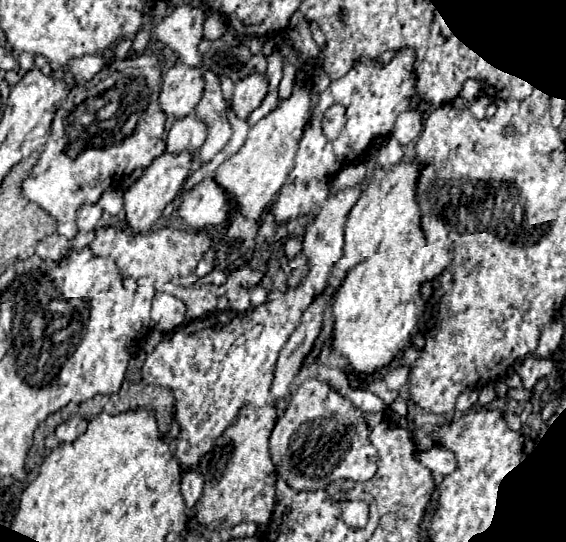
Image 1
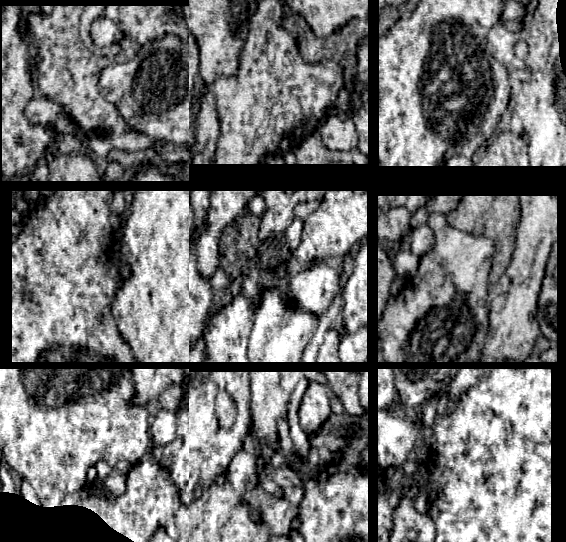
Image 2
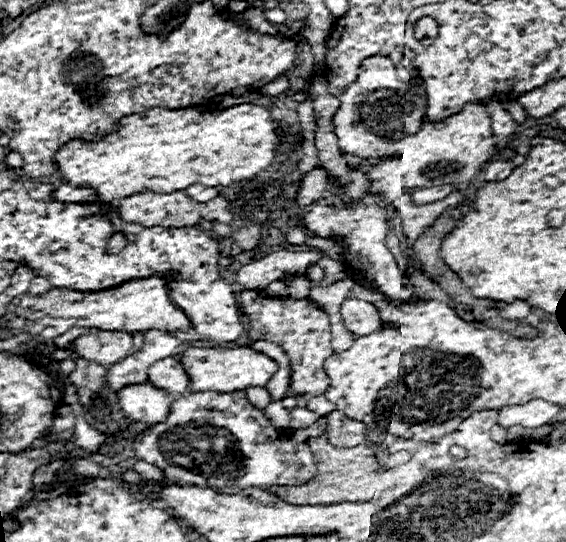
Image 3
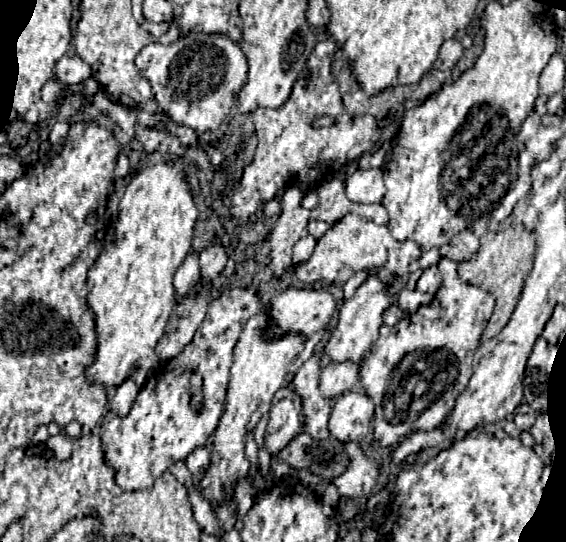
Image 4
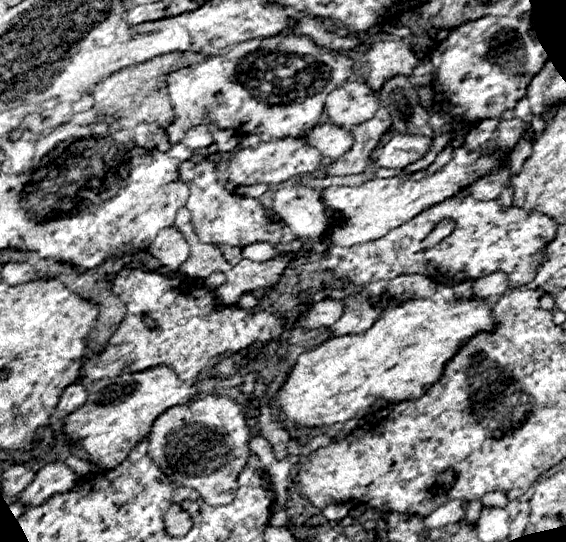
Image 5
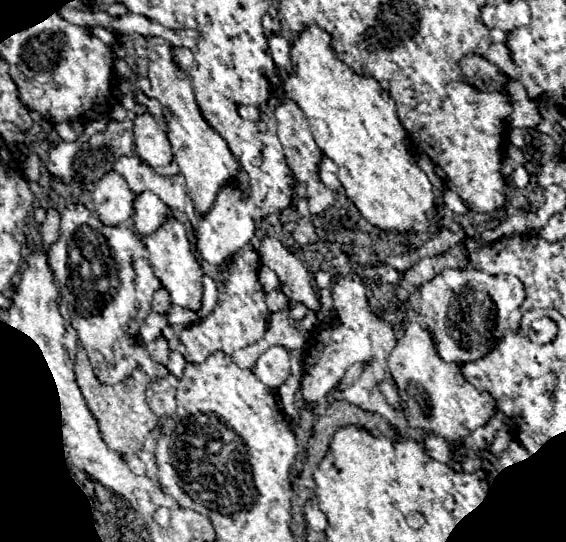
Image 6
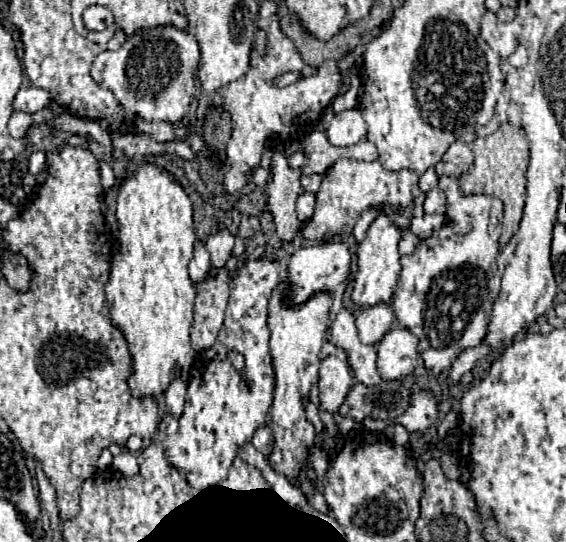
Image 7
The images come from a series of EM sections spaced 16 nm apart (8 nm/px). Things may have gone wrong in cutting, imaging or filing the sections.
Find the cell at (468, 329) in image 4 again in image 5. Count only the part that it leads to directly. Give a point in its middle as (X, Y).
(275, 85)

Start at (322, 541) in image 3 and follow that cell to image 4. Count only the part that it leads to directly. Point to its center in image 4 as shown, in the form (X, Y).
(560, 317)

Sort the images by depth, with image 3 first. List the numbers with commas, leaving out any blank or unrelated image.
3, 6, 7, 4, 5, 2, 1

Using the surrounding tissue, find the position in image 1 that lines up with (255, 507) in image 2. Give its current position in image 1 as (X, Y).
(339, 21)

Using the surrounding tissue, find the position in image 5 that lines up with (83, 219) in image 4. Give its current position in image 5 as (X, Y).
(383, 436)

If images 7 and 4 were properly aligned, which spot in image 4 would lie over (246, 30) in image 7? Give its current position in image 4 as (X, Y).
(297, 63)

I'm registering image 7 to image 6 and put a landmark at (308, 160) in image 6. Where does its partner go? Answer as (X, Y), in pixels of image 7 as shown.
(209, 286)

